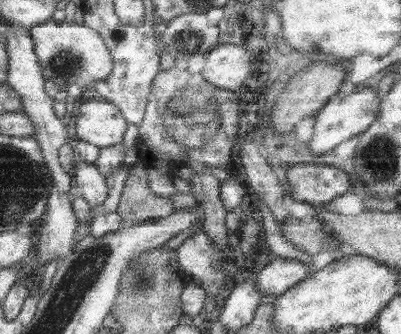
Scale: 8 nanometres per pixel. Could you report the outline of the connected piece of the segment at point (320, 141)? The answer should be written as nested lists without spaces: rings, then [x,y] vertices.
[[[369,82],[363,90],[345,97],[333,95],[314,117],[314,132],[307,143],[310,152],[315,156],[321,156],[325,152],[333,151],[343,140],[349,140],[365,132],[377,116],[380,98],[377,97],[375,82]]]

